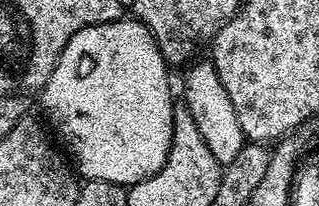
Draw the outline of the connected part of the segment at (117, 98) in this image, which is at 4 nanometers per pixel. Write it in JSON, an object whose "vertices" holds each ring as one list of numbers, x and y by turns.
{"vertices":[[121,19,98,23,78,31,66,43,50,79,43,87,47,124,56,128,68,148,67,156,75,172,84,181,105,181,131,187,154,175,166,161,172,142,172,85,168,82,170,66,156,46,151,31,141,21]]}

